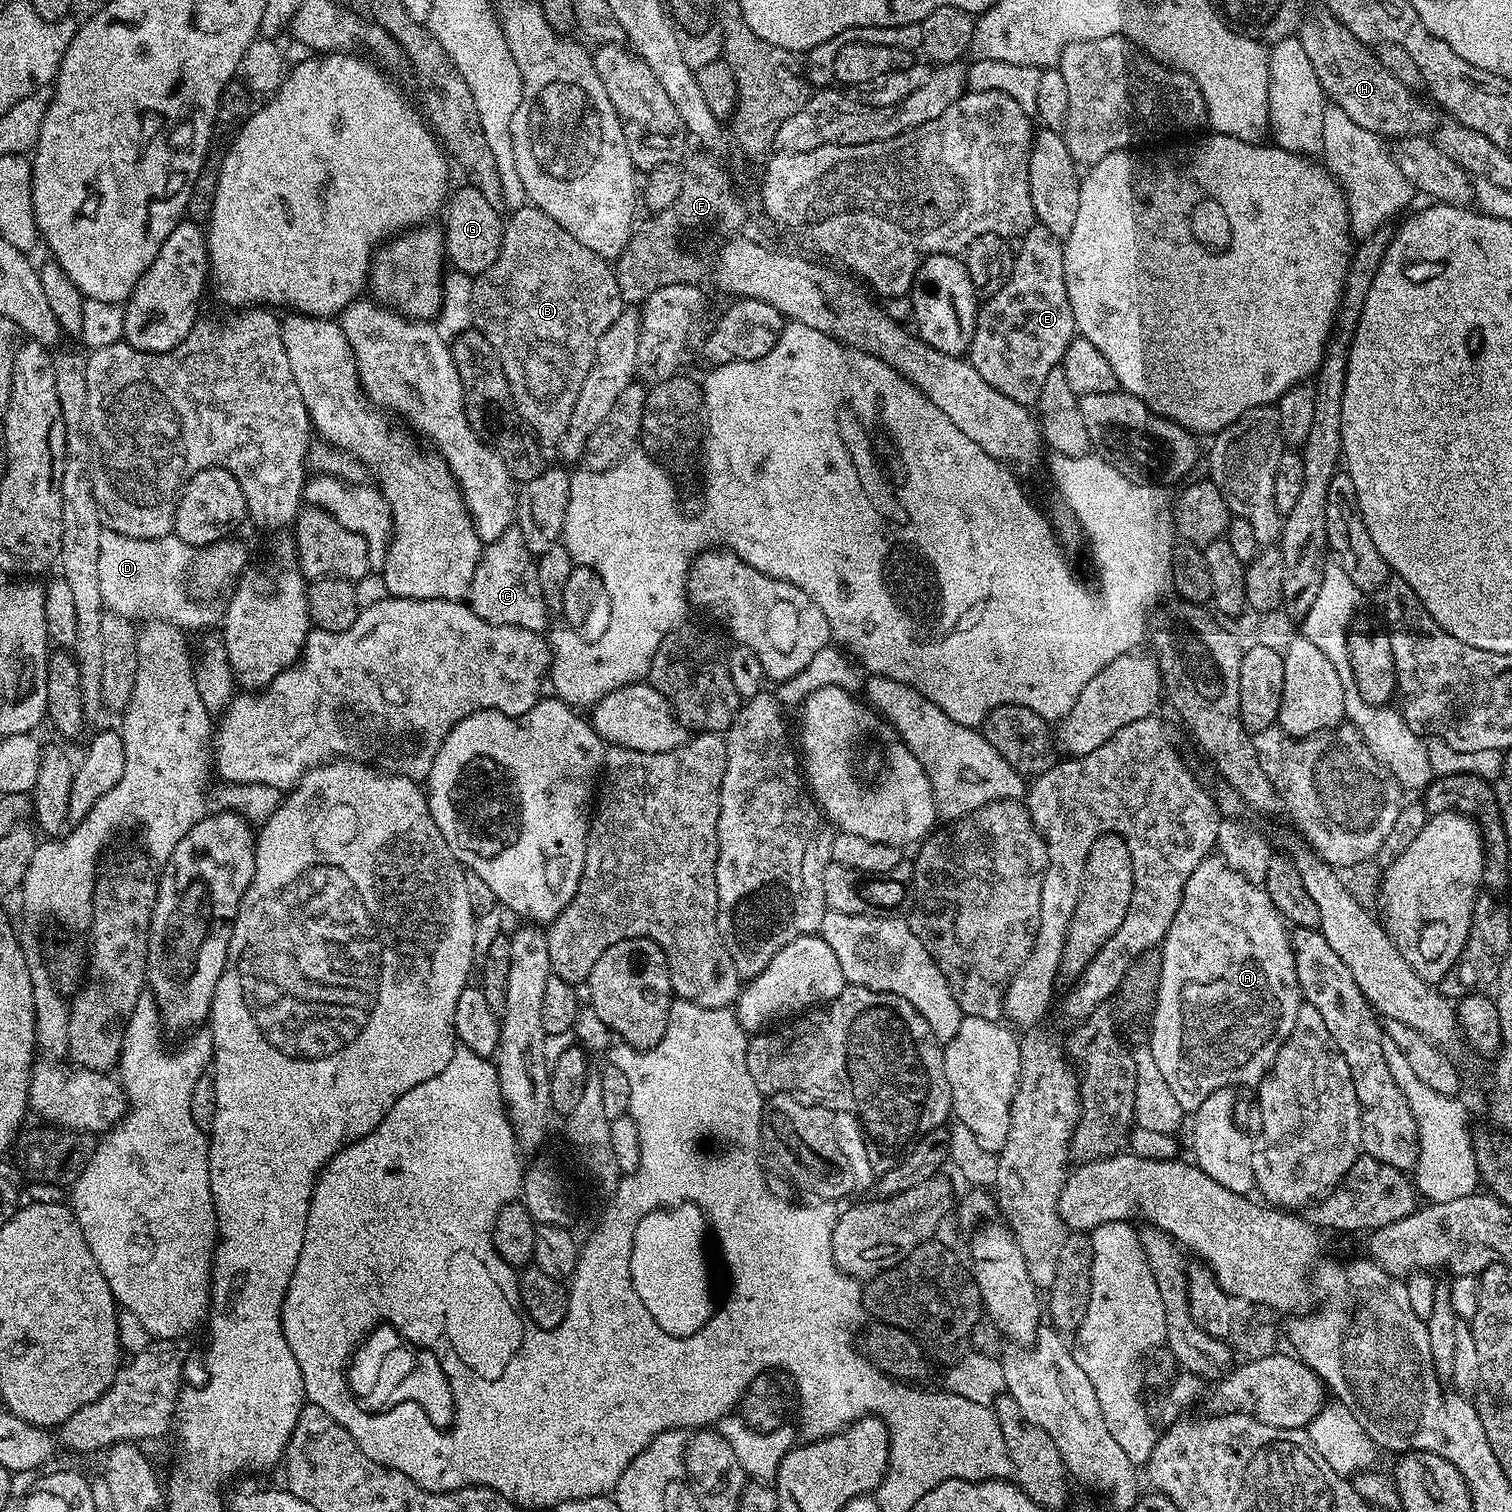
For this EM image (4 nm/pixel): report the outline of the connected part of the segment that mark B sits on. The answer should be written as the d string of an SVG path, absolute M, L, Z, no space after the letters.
M517 208L507 217L502 250L494 266L475 277L473 286L472 318L475 327L480 329L490 346L494 346L521 421L541 441L558 442L562 434L566 434L570 414L574 414L574 402L578 402L578 390L582 390L582 382L586 382L590 374L598 342L626 307L618 290L613 265L596 252L575 256L572 248L580 248L578 238L558 226L558 222L554 222L554 218L547 216L541 208Z

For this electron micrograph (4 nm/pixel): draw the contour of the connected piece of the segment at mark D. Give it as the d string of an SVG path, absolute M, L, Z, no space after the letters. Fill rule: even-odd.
M111 530L101 531L100 534L100 549L98 550L98 586L102 590L102 598L104 599L104 607L109 612L117 612L122 614L133 622L144 622L149 618L159 618L161 620L171 620L182 630L204 630L204 603L203 599L191 600L188 597L188 580L190 584L190 573L194 568L194 548L193 545L186 543L175 534L162 536L156 540L139 540L133 536L124 536L121 532L113 532Z

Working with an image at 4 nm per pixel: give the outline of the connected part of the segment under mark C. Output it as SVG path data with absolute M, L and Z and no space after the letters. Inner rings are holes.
M520 527L505 529L497 540L487 541L483 545L466 597L468 607L478 614L478 618L489 620L491 624L518 626L540 632L544 619L549 619L550 613L542 598L542 586L538 586L536 563L537 557L526 546Z

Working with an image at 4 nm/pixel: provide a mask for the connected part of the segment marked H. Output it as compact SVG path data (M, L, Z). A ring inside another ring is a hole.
M1320 10L1317 16L1305 15L1301 19L1298 35L1302 42L1302 50L1306 50L1310 63L1314 66L1314 74L1318 74L1318 82L1322 86L1325 97L1331 103L1337 104L1342 110L1346 110L1352 124L1357 124L1363 132L1372 132L1378 137L1403 138L1406 136L1428 136L1433 131L1434 119L1432 112L1375 56L1373 49L1354 38L1346 26L1342 26L1327 11Z

